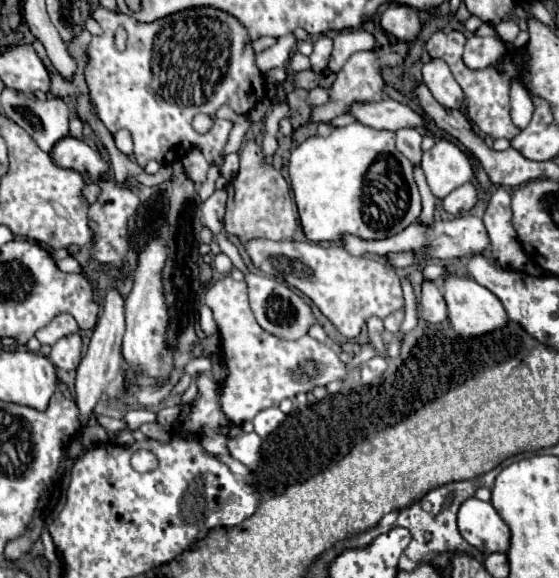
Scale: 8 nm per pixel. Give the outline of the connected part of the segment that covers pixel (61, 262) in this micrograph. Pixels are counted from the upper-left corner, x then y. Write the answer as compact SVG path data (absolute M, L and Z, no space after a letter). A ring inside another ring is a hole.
M74 257L56 259L56 265L58 265L58 269L62 269L66 273L82 273L82 269L80 269L80 265L78 265L78 261Z

